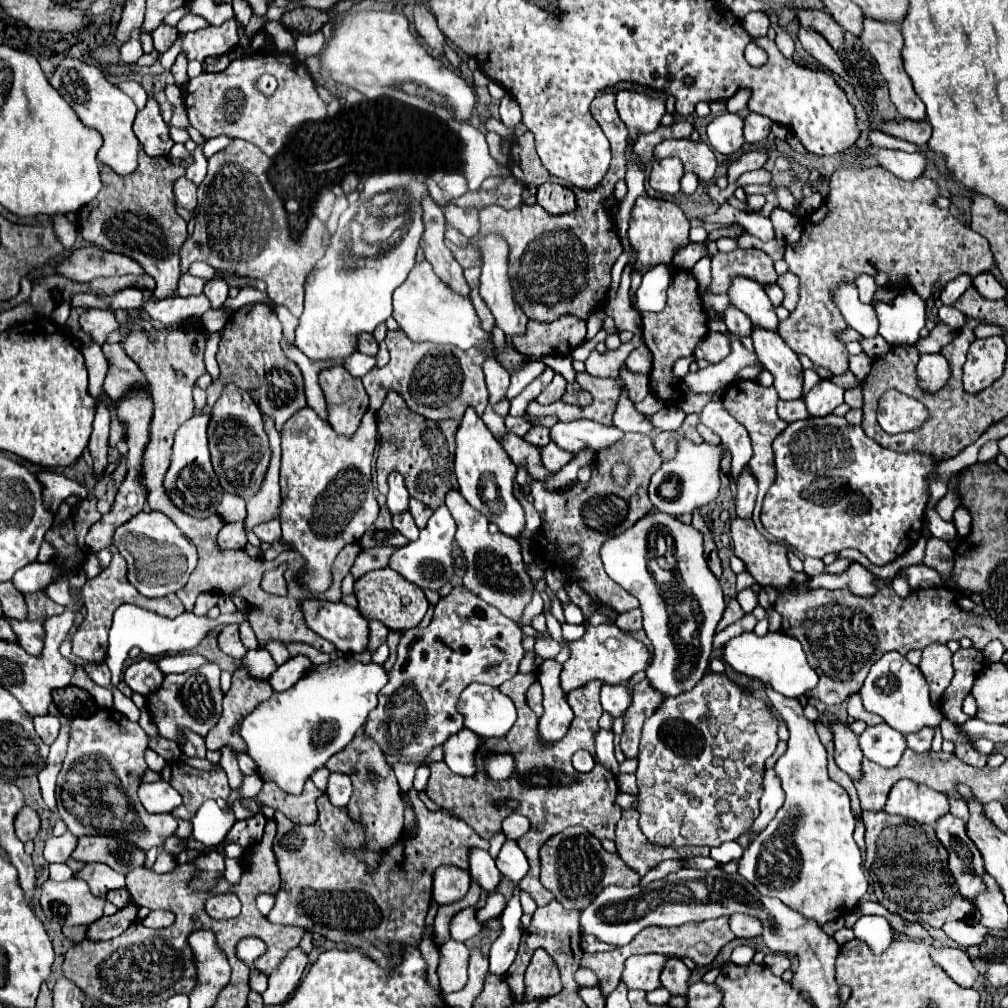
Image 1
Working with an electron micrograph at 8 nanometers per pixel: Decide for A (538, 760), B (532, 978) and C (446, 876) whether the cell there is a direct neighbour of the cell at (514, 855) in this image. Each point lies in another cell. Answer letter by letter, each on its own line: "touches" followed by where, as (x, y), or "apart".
A: touches (525, 858)
B: apart
C: apart

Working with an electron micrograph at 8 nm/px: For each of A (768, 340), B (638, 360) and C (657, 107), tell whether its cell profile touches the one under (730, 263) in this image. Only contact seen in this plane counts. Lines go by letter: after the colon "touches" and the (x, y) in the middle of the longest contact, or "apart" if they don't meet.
A: apart
B: apart
C: apart

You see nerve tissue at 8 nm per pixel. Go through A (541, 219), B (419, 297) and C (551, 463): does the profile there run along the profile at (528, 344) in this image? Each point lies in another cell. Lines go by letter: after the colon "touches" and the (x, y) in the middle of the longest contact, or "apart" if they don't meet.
A: touches (557, 318)
B: touches (517, 349)
C: apart

